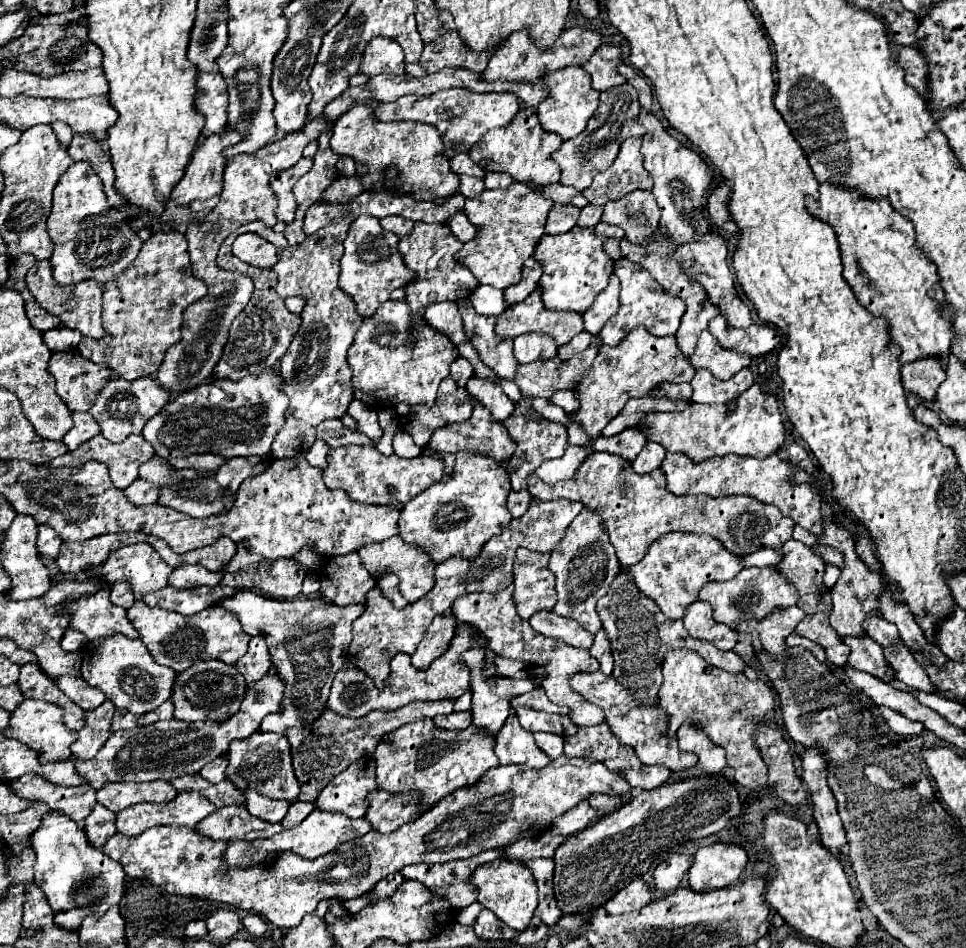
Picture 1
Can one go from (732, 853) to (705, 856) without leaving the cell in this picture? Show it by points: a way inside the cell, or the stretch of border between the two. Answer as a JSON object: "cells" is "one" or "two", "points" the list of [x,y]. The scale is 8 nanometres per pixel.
{"cells":"one","points":[[727,863]]}

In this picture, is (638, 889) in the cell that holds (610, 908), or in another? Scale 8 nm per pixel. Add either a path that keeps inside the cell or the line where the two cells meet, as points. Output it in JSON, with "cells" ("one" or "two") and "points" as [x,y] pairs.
{"cells":"one","points":[[624,901]]}

